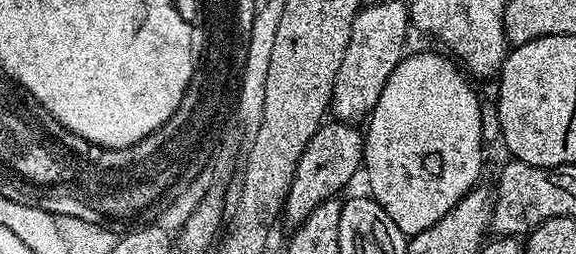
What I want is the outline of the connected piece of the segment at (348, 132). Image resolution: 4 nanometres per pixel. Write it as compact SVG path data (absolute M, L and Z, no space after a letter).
M336 118L322 123L303 150L285 196L283 220L290 224L289 228L297 229L311 214L311 210L315 210L315 206L341 194L337 192L343 191L352 182L353 175L362 171L364 158L365 138L360 127Z

